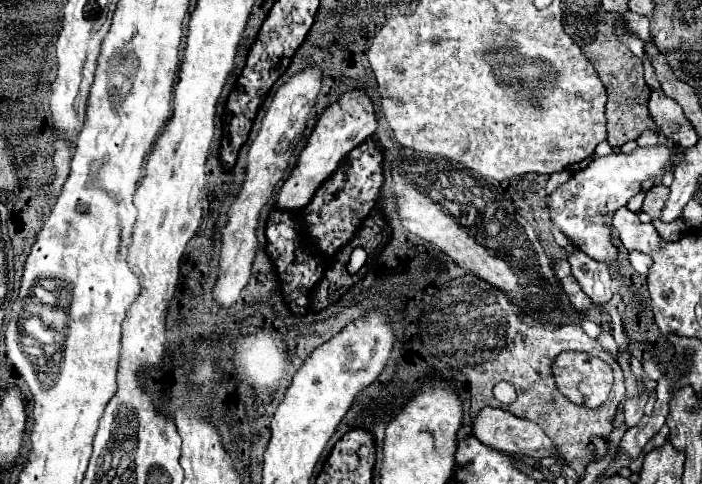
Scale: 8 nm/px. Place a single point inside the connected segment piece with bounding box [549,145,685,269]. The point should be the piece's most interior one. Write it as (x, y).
(582, 208)

